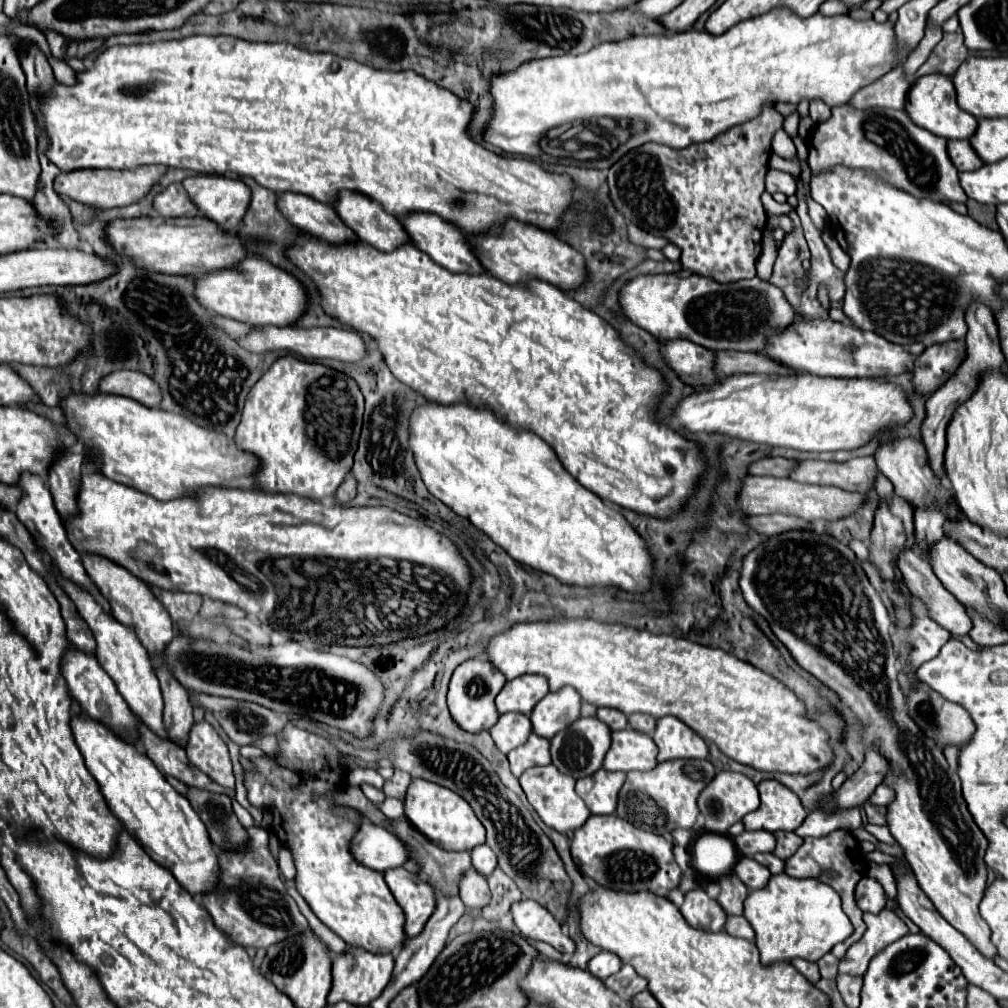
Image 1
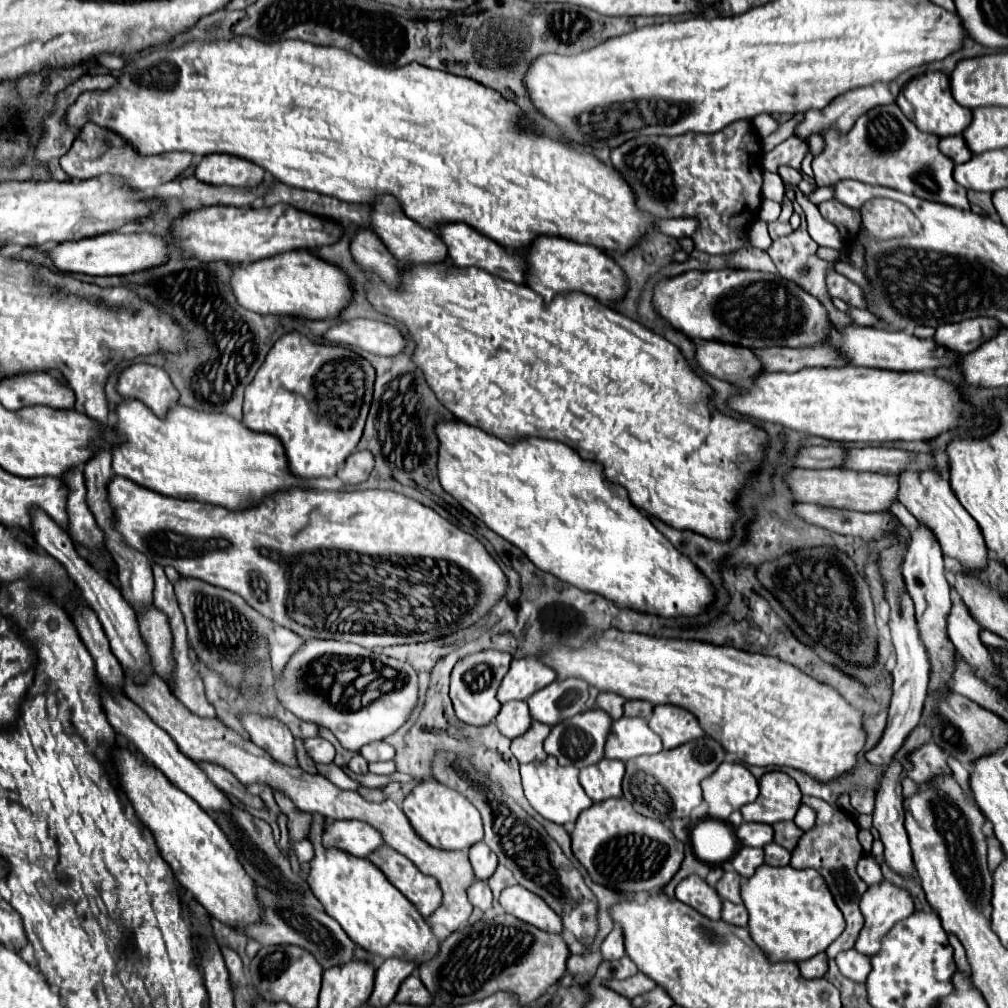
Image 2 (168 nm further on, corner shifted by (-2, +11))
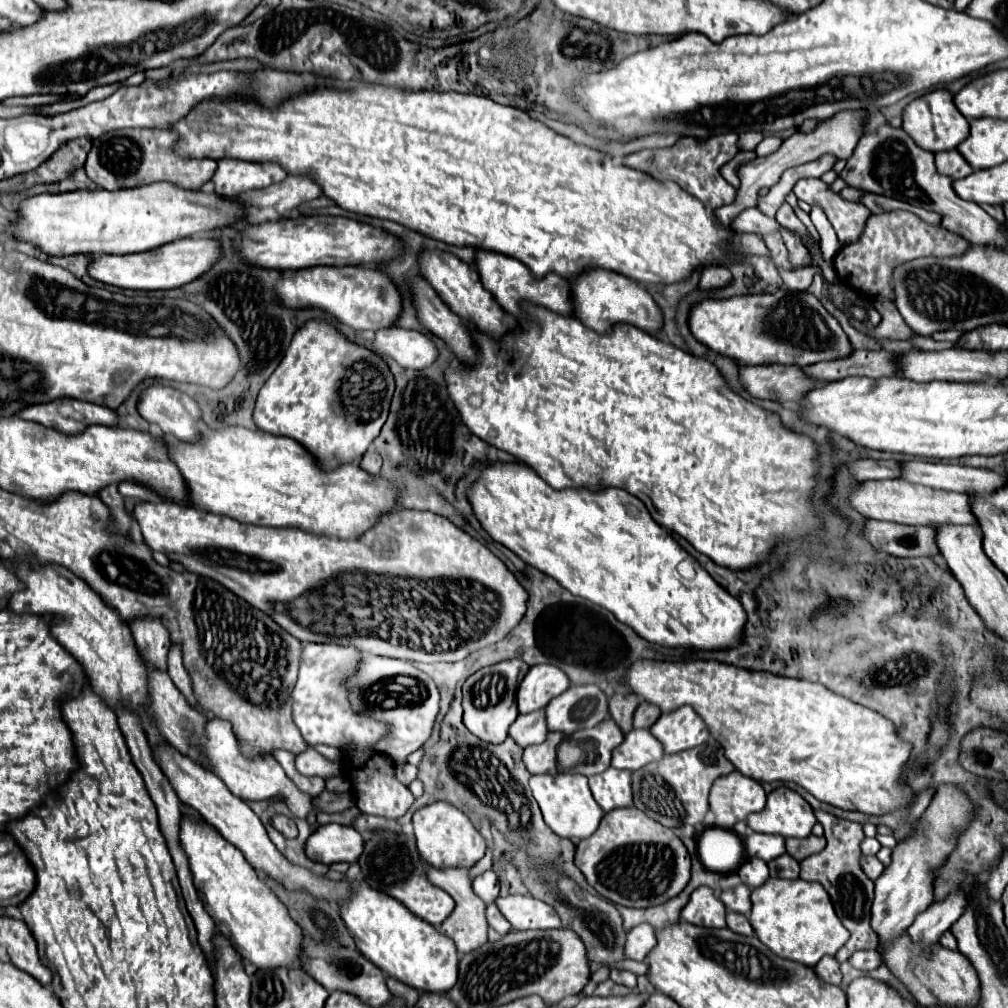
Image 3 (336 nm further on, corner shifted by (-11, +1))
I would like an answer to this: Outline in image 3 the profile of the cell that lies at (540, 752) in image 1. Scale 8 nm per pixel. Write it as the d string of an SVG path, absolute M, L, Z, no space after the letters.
M548 733L548 739L540 745L530 745L524 749L526 769L534 773L550 773L558 775L556 767L556 747L564 739L564 733Z

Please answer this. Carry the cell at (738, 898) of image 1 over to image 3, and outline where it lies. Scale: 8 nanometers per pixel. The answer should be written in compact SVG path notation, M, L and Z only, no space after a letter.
M740 883L738 887L734 889L728 889L728 891L722 891L720 895L720 901L726 905L728 911L734 911L734 913L742 913L742 915L750 915L750 887Z

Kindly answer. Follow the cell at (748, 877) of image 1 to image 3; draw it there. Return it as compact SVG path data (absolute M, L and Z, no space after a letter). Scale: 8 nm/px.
M750 857L738 867L738 875L748 887L754 889L754 887L760 887L768 879L768 865L762 859Z

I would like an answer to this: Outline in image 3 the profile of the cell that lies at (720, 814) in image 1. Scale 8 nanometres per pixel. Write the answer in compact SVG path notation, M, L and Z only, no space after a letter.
M740 771L716 779L710 791L710 811L716 815L716 825L724 829L732 829L738 821L744 821L764 805L766 793L762 785Z

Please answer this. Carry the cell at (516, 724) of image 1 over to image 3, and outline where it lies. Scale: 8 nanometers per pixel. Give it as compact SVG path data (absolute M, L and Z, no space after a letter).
M544 711L518 715L518 719L510 725L510 737L520 747L542 743L546 739L546 735L548 735L548 727L546 727Z

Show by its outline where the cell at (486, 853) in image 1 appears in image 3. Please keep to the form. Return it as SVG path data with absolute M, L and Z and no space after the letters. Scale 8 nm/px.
M488 869L486 873L478 875L478 877L474 879L474 883L472 883L472 889L474 889L474 893L476 893L486 905L492 903L492 901L498 897L498 893L500 893L500 885L498 885L496 873Z

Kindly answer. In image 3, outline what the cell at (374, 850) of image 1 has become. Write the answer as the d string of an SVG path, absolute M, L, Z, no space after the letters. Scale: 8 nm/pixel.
M328 823L318 827L304 845L304 853L312 861L324 865L332 863L354 863L362 853L362 835L354 827L344 827L338 823Z

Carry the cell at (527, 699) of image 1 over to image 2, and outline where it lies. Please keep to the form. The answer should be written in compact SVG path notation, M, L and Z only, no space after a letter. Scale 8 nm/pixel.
M537 657L515 659L499 687L497 699L499 699L499 703L507 703L507 701L515 701L515 699L525 701L535 691L553 683L555 677L557 677L555 671L547 665L543 665L541 661L537 661Z

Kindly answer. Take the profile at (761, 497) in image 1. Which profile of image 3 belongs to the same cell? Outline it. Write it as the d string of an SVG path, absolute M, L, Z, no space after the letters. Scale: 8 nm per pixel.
M884 479L884 481L866 481L850 497L850 505L866 515L868 519L892 521L900 525L976 525L978 519L972 513L972 499L968 493L952 493L930 489L924 485L908 483L904 479Z

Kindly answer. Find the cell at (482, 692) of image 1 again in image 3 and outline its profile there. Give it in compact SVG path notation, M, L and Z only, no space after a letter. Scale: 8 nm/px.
M522 659L502 661L490 667L484 667L470 675L462 685L462 707L464 707L464 725L472 735L486 743L502 743L508 737L508 727L518 717L516 707L516 691L524 675L528 673L528 665Z

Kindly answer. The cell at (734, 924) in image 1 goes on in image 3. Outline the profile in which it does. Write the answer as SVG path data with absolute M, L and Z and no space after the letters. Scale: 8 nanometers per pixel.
M730 911L726 915L726 927L732 929L734 933L740 933L740 935L754 935L754 929L752 929L750 921L744 915L740 915L740 913L732 913Z

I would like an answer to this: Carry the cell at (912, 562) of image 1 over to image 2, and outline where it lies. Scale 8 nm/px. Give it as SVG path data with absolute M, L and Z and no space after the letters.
M955 601L947 615L947 633L949 633L951 643L959 649L963 659L975 669L977 675L981 675L983 679L991 681L1001 691L1005 691L1007 685L1005 681L999 681L995 673L995 665L991 663L989 651L979 639L979 631L981 627L975 623L969 609L961 601Z

